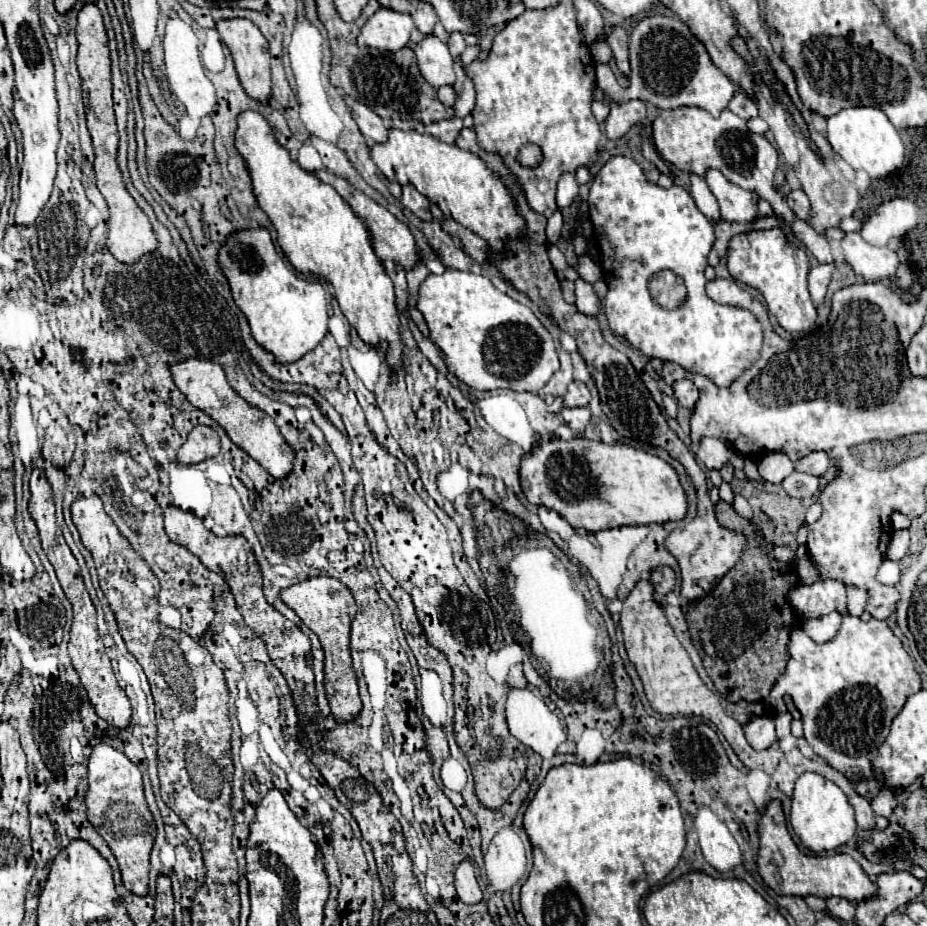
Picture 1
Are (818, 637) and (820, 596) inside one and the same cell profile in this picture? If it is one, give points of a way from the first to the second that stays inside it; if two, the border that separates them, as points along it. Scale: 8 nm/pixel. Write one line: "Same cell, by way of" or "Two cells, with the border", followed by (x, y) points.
Two cells, with the border (802, 622), (809, 619), (819, 618), (820, 616), (825, 616), (826, 614), (830, 614), (830, 612), (840, 613), (843, 617)

